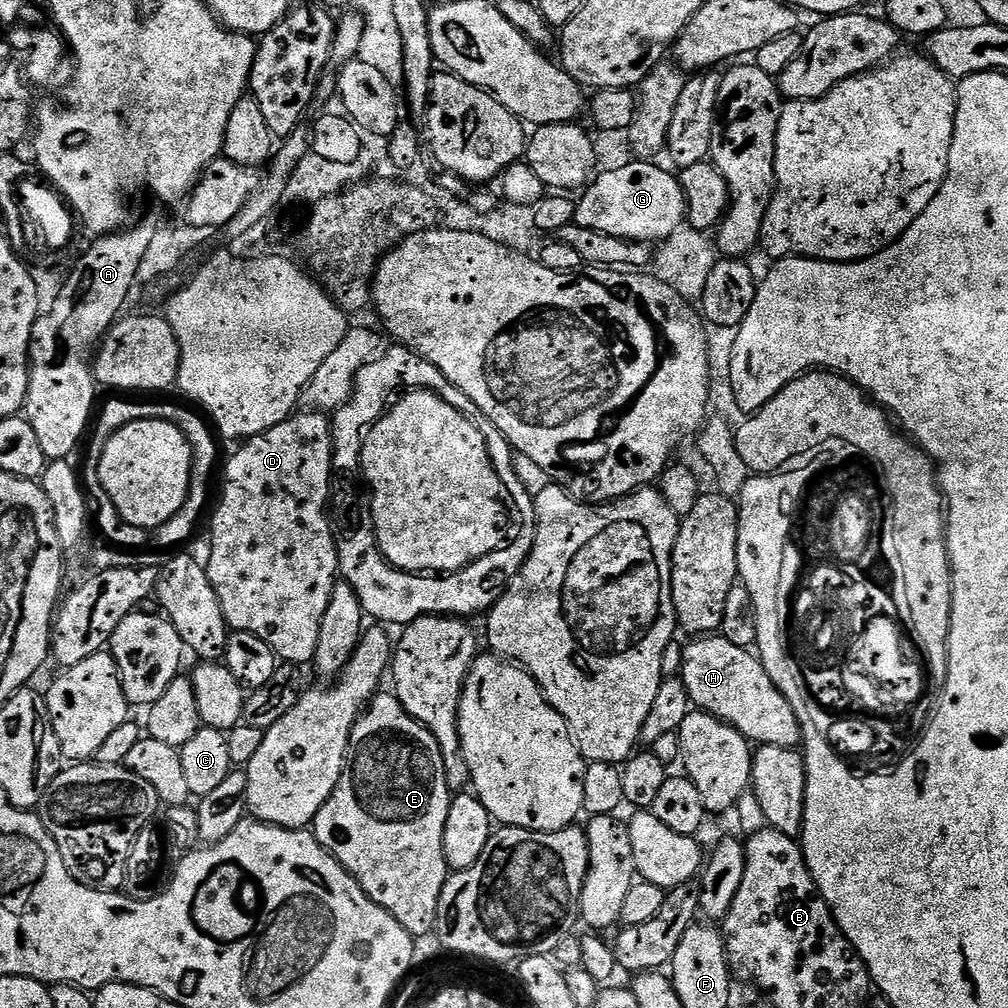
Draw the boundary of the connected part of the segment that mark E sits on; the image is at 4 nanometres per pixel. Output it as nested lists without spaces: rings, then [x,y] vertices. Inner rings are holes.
[[[391,691],[383,692],[373,696],[369,700],[367,708],[356,719],[356,725],[350,734],[350,742],[348,743],[348,757],[344,759],[344,769],[330,794],[330,798],[324,803],[322,810],[318,810],[314,821],[314,835],[316,841],[356,879],[358,886],[362,886],[362,890],[369,898],[378,902],[378,906],[382,906],[382,910],[391,914],[413,938],[421,938],[420,936],[426,935],[428,931],[431,933],[436,927],[436,915],[438,914],[438,902],[442,898],[442,886],[446,886],[450,875],[450,869],[444,857],[444,831],[454,794],[446,786],[446,770],[442,766],[442,750],[438,746],[438,742],[434,742],[434,734],[430,734],[430,730],[426,730],[426,726],[419,724],[404,709],[402,702],[396,695]]]

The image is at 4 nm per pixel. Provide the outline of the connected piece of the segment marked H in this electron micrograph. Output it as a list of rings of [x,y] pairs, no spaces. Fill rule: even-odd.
[[[704,634],[684,644],[682,679],[699,711],[719,716],[738,729],[753,745],[769,744],[799,749],[802,733],[798,718],[749,649],[734,646],[721,634]]]

